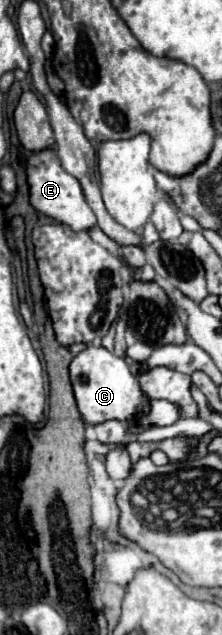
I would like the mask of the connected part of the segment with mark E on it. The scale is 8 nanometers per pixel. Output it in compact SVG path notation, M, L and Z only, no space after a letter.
M52 148L32 152L26 158L26 176L28 176L28 186L30 186L30 204L38 212L54 218L56 222L68 224L72 230L88 230L88 228L96 226L96 216L90 210L90 206L86 204L78 180L74 176L70 176L68 172L64 172L64 168L60 166L60 160Z

